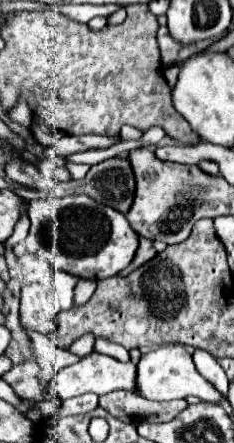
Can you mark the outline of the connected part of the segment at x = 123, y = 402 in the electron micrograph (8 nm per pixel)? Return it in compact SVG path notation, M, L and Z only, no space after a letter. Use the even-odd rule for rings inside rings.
M111 391L99 397L99 407L111 413L115 419L123 423L131 423L137 427L139 423L167 423L179 415L187 407L185 399L175 401L147 401L131 391Z

